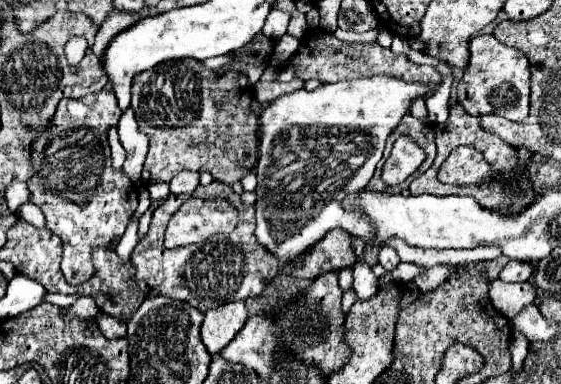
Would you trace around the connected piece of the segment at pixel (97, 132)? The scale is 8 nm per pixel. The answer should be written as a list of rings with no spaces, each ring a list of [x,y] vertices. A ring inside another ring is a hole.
[[[102,89],[90,97],[82,99],[62,99],[52,127],[42,133],[34,141],[34,177],[28,181],[30,201],[40,207],[46,217],[46,227],[56,233],[64,243],[64,257],[62,257],[62,273],[70,285],[86,283],[94,277],[94,263],[92,251],[96,247],[112,247],[114,239],[120,239],[130,217],[138,207],[138,193],[134,191],[134,183],[126,177],[124,171],[112,167],[110,159],[110,145],[106,139],[106,129],[116,125],[122,111],[118,111],[118,103],[114,91]]]

